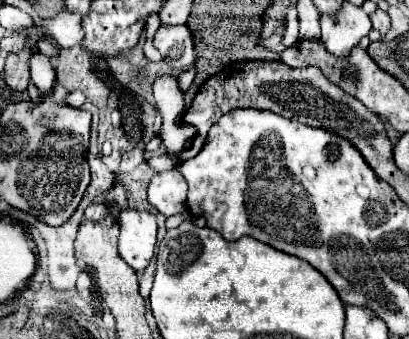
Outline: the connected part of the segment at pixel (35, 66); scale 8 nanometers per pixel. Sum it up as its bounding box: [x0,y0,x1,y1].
[29,51,55,95]

